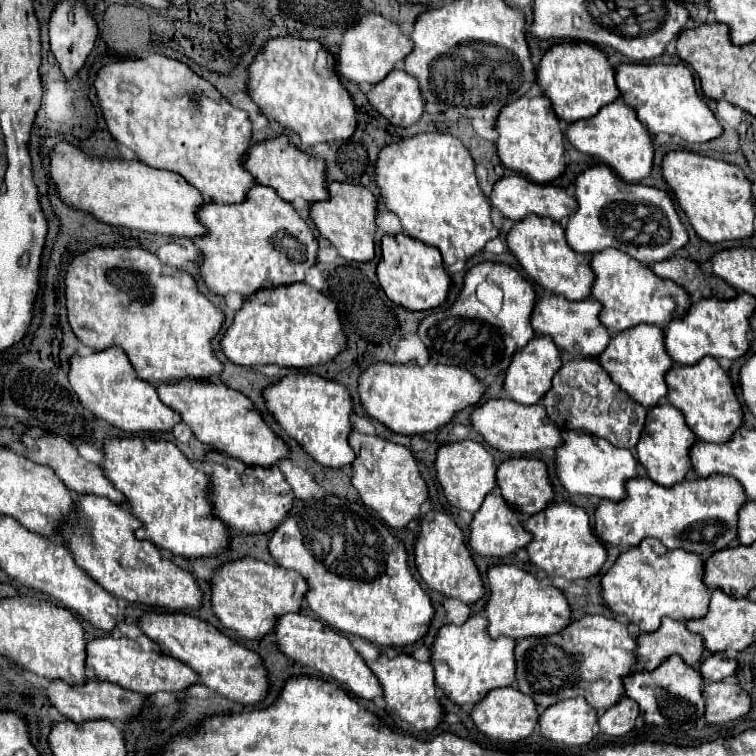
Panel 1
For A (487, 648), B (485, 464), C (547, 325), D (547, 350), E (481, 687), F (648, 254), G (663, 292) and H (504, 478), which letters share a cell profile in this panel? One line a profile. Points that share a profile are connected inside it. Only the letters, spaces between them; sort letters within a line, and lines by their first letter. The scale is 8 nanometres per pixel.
A E
B
C
D
F
G
H

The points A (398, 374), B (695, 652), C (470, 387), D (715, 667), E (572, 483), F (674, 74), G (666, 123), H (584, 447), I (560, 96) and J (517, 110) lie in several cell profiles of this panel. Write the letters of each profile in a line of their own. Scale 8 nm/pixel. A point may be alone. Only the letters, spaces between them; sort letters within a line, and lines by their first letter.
A C
B
D
E H
F G
I
J

